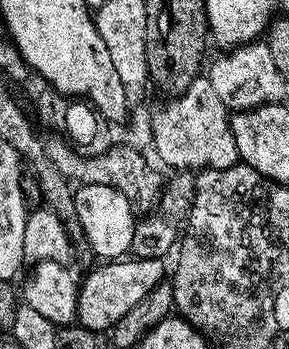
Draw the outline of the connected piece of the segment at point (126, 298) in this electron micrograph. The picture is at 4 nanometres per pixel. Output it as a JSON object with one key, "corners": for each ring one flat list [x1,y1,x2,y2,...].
{"corners":[[118,259,100,264,81,280,79,299,76,301,77,322,96,332,107,332,142,301,163,279,165,262,161,259]]}

